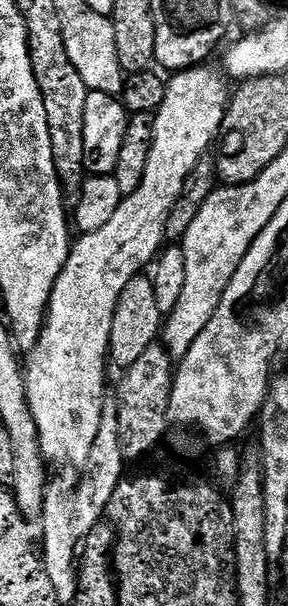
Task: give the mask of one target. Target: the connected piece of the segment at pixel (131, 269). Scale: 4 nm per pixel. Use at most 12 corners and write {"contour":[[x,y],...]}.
{"contour":[[218,69],[168,77],[143,182],[70,247],[25,397],[50,465],[101,432],[119,294],[231,99]]}

